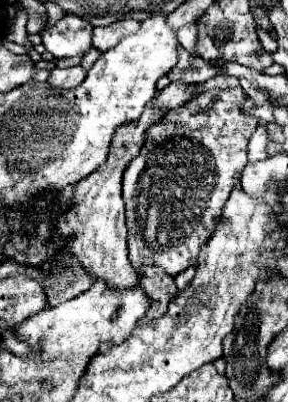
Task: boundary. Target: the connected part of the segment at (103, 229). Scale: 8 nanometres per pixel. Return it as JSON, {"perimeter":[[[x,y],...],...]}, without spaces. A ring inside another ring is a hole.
{"perimeter":[[[154,101],[144,109],[144,113],[136,121],[128,121],[118,127],[114,133],[114,141],[110,145],[110,153],[104,165],[100,165],[94,173],[82,179],[76,185],[72,205],[62,215],[62,223],[58,223],[58,235],[64,237],[66,249],[78,257],[78,261],[86,267],[88,273],[106,279],[116,289],[130,289],[138,285],[138,275],[128,259],[126,245],[126,221],[124,221],[124,201],[122,201],[122,173],[126,165],[138,155],[146,141],[146,131],[162,121],[170,113],[170,109],[158,109]]]}

